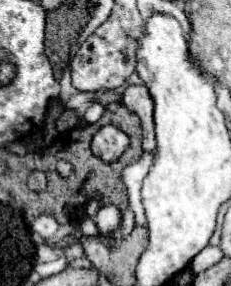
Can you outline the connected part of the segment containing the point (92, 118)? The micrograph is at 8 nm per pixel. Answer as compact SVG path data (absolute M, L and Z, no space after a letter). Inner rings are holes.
M94 101L94 103L88 107L88 111L84 113L84 119L86 119L88 123L96 123L96 121L102 117L102 113L104 113L104 105L98 103L98 101Z

